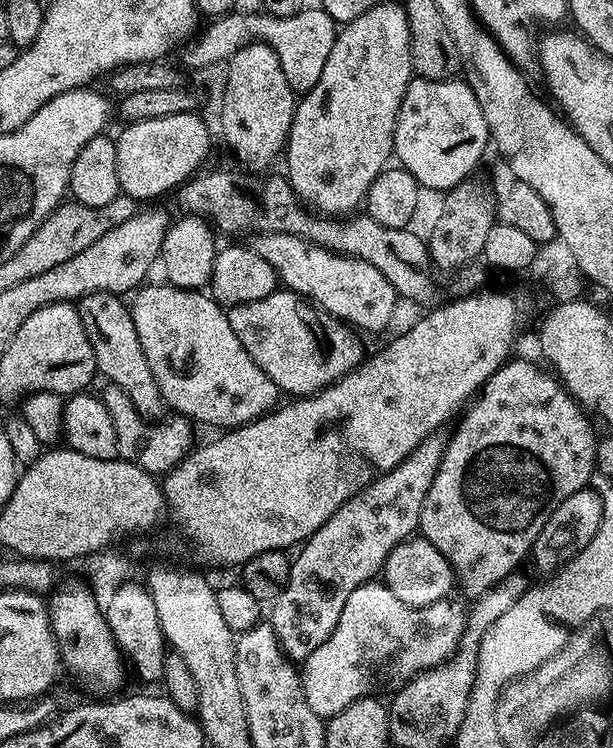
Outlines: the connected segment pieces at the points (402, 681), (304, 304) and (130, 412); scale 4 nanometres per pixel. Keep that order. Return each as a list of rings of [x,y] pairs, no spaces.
[[[383,581],[363,583],[346,598],[333,633],[299,669],[310,710],[321,718],[334,717],[355,700],[373,695],[379,684],[403,686],[419,672],[445,664],[460,645],[465,619],[466,608],[456,598],[415,608],[396,598]]]
[[[277,290],[266,298],[258,298],[258,302],[233,304],[227,309],[230,330],[238,334],[238,342],[254,358],[254,362],[280,387],[281,393],[292,398],[315,396],[323,388],[328,388],[335,380],[340,380],[347,372],[353,372],[359,364],[364,363],[366,351],[359,335],[349,328],[343,320],[338,320],[330,313],[316,307],[315,304],[299,296],[296,292]]]
[[[108,384],[105,389],[105,392],[102,392],[102,399],[106,410],[110,410],[110,418],[114,418],[114,431],[118,434],[119,459],[153,474],[167,474],[188,455],[194,444],[193,421],[179,414],[173,415],[173,420],[165,419],[163,422],[146,420],[140,416],[134,408],[134,402],[130,402],[128,395],[119,386]]]

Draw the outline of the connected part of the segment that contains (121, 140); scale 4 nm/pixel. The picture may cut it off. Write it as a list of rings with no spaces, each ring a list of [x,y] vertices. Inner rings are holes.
[[[196,112],[186,114],[166,114],[166,118],[146,118],[124,126],[120,136],[115,137],[118,150],[118,182],[120,191],[137,202],[156,202],[159,196],[175,193],[181,184],[188,183],[205,167],[208,147],[212,140],[208,137],[208,124]]]

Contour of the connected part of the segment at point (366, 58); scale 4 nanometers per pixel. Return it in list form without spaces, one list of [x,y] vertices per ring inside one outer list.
[[[377,2],[370,10],[366,10],[366,14],[362,14],[362,18],[354,18],[354,22],[343,25],[337,31],[334,50],[330,50],[330,58],[326,58],[326,67],[322,69],[322,78],[318,78],[318,82],[314,82],[312,89],[299,97],[296,105],[296,113],[288,131],[288,143],[286,145],[288,169],[286,169],[286,175],[290,186],[294,190],[294,194],[313,213],[325,218],[344,218],[349,214],[355,213],[359,209],[356,207],[359,204],[361,207],[365,203],[368,191],[370,190],[370,182],[374,182],[374,178],[378,178],[378,174],[384,171],[386,165],[393,159],[394,149],[392,143],[394,142],[394,134],[396,133],[396,115],[402,106],[402,98],[406,94],[408,83],[414,79],[414,73],[412,71],[412,51],[410,50],[411,41],[410,26],[404,13],[403,3],[384,4],[384,2]]]

